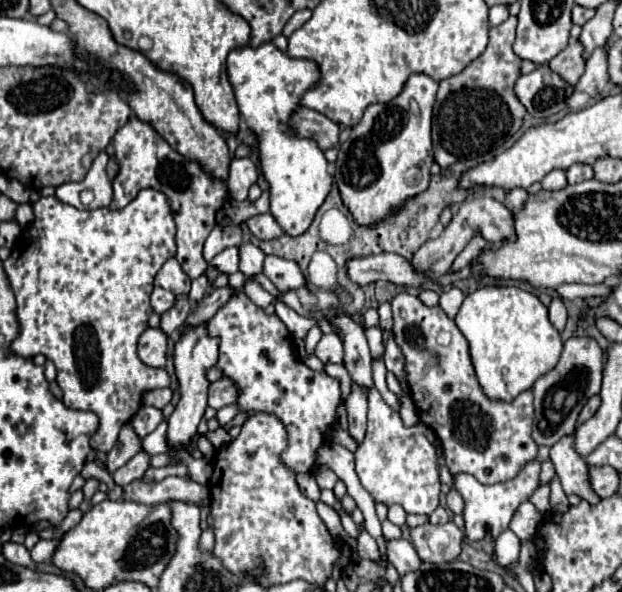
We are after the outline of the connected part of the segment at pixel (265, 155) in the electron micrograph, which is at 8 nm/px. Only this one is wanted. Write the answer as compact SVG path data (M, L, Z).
M264 42L258 48L234 48L228 54L228 78L240 114L260 140L260 164L270 184L270 214L288 236L302 236L326 200L332 176L328 174L328 162L318 144L308 138L292 138L286 122L298 108L300 96L318 82L318 66L310 60L288 58L272 42Z

